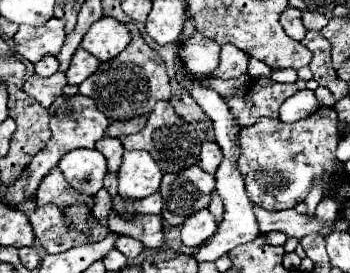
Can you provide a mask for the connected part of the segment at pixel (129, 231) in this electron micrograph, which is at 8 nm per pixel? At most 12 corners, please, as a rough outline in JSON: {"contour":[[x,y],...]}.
{"contour":[[108,214],[116,234],[140,240],[148,248],[164,242],[162,216]]}

